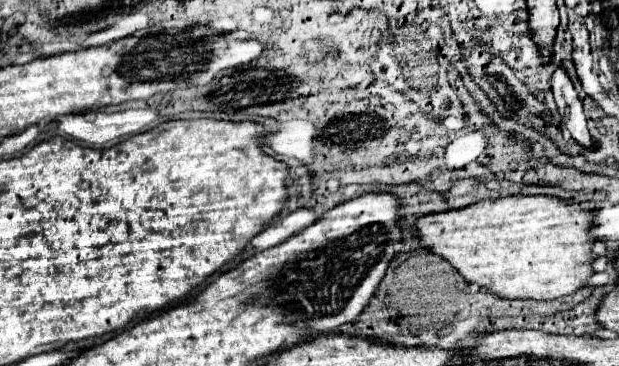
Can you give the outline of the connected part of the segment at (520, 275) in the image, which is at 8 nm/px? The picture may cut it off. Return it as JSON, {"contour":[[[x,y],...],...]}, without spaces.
{"contour":[[[507,196],[497,200],[483,200],[461,210],[449,210],[441,214],[421,216],[415,224],[421,246],[443,256],[467,282],[485,286],[491,294],[507,300],[555,300],[573,294],[595,272],[591,260],[595,260],[593,240],[589,236],[593,224],[591,214],[581,210],[571,200],[557,200],[551,196]]]}

